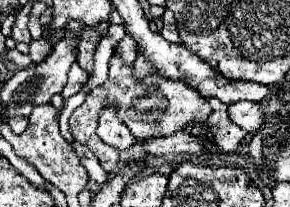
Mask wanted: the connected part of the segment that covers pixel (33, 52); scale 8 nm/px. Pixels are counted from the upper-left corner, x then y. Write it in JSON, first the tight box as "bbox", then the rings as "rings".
{"bbox":[28,30,52,62],"rings":[[[44,30],[44,34],[42,34],[40,40],[30,42],[30,52],[28,52],[28,56],[32,58],[32,62],[42,62],[42,60],[48,56],[48,52],[52,52],[52,46],[48,44],[48,40],[44,40],[44,36],[48,36],[48,32],[50,32],[50,30]]]}

